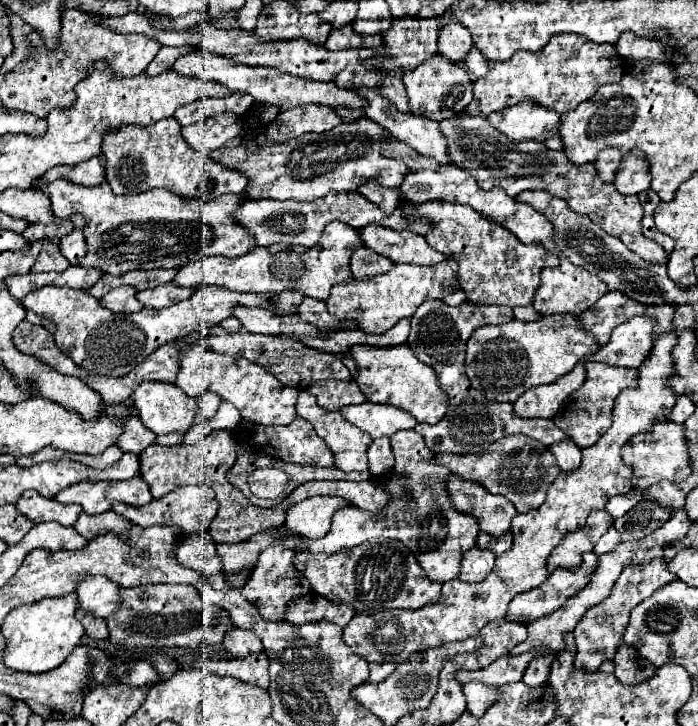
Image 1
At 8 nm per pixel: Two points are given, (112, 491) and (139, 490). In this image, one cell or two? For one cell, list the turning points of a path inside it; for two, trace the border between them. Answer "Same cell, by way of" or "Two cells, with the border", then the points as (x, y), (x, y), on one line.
Same cell, by way of (125, 492)

